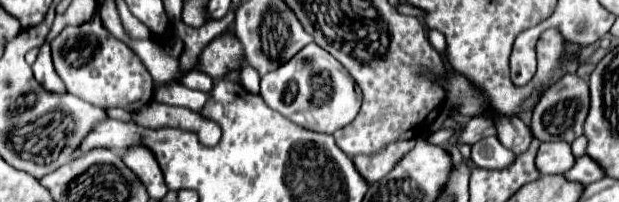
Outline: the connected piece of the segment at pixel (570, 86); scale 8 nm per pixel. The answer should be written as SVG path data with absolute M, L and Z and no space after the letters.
M567 74L563 80L559 80L551 90L545 92L545 96L539 100L535 112L533 112L533 134L541 142L553 142L563 140L571 144L575 138L583 134L583 124L589 112L589 84L577 76Z

